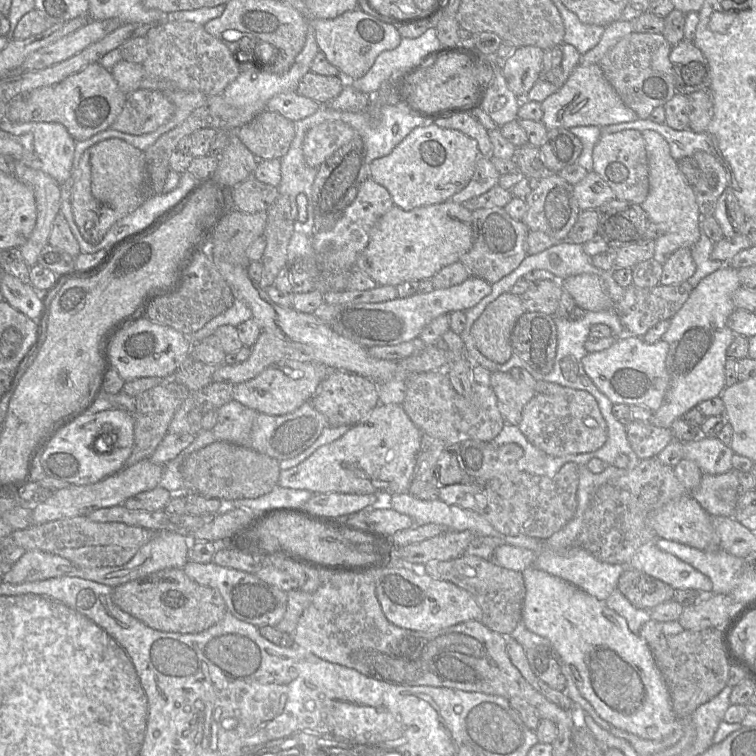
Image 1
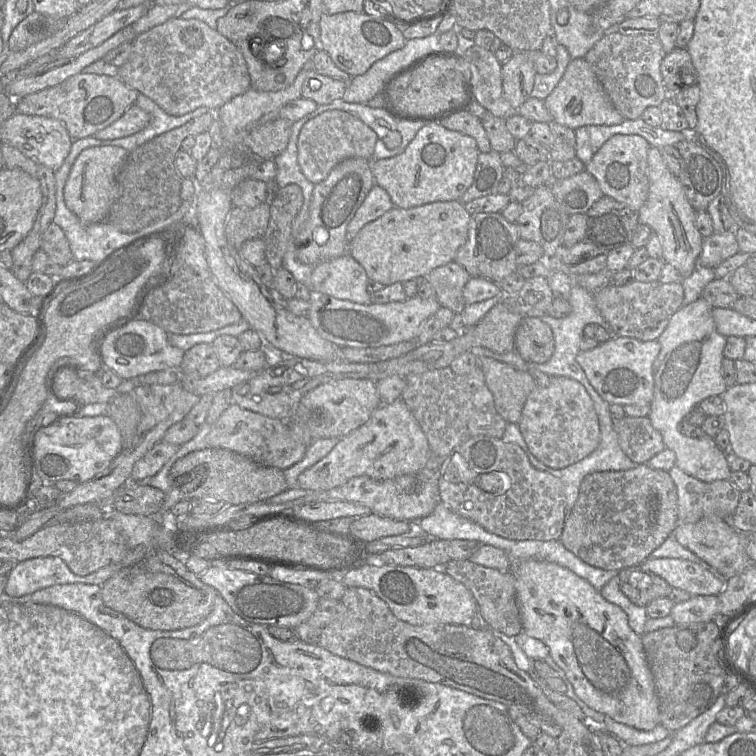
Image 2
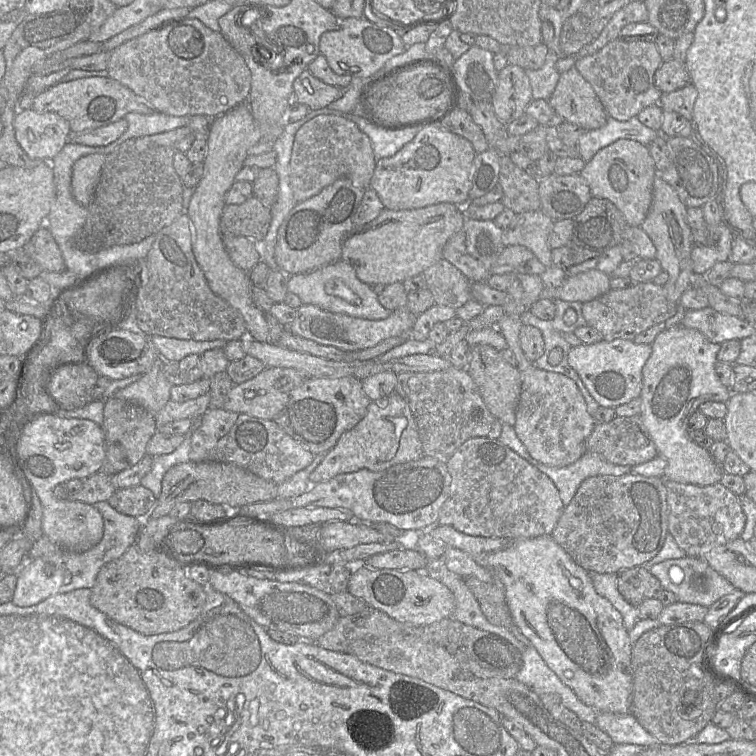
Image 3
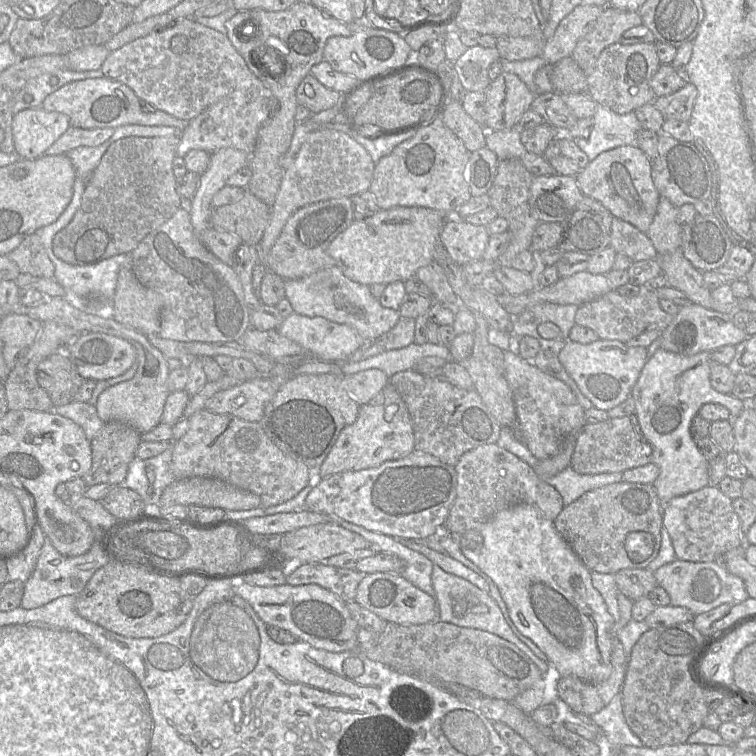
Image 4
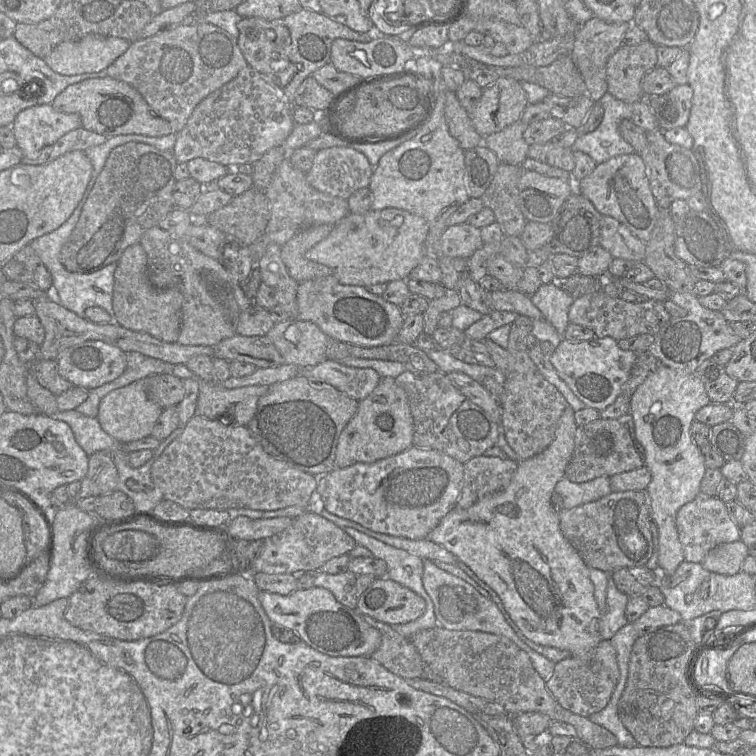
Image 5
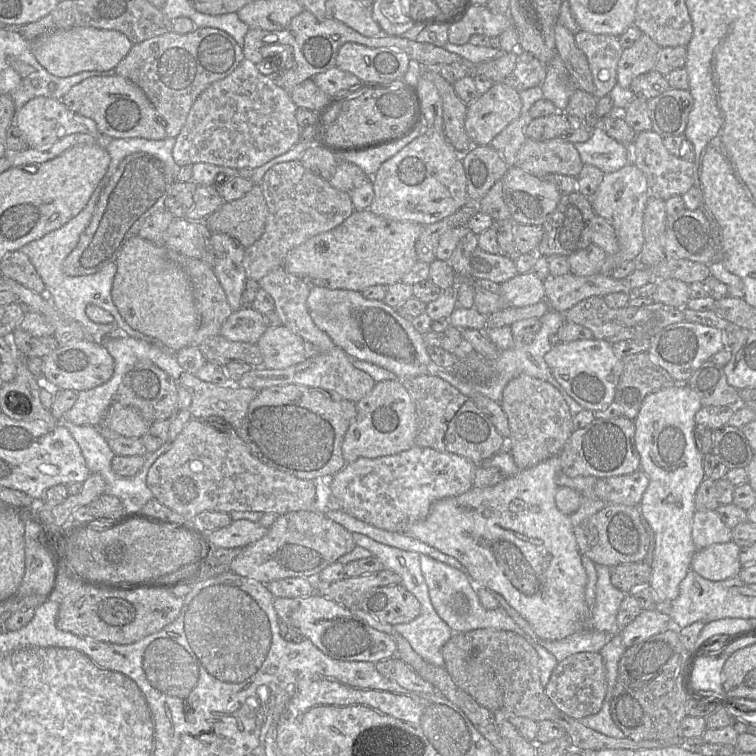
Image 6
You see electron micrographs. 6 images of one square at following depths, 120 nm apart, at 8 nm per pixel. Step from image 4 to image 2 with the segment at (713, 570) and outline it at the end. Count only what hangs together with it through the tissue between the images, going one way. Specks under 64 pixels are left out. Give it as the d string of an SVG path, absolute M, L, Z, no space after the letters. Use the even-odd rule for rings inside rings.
M647 558L640 566L691 596L718 595L725 586L725 580L704 562L698 564L679 558Z

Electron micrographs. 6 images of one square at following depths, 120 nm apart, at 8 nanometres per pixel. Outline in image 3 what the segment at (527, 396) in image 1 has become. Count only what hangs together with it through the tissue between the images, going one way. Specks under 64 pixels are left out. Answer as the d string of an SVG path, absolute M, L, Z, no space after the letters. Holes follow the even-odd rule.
M478 344L471 347L470 362L466 370L475 382L489 411L502 424L514 426L516 422L516 408L522 387L521 372L506 362L498 350L485 344Z

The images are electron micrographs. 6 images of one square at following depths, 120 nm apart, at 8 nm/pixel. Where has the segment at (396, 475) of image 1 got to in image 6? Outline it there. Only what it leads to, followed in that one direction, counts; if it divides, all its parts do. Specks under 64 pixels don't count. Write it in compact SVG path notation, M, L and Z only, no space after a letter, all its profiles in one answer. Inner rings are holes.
M400 380L377 382L373 389L356 403L356 408L357 416L350 424L341 446L346 464L362 457L374 459L395 455L415 446L417 435L415 406Z

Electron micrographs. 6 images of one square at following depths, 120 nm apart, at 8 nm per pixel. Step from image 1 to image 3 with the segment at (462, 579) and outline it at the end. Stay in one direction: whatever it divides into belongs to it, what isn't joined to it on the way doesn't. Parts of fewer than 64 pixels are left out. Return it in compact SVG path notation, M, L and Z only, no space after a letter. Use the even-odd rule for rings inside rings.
M473 576L465 578L465 584L474 594L483 614L491 624L507 629L513 626L503 584L499 587L493 582L483 582Z

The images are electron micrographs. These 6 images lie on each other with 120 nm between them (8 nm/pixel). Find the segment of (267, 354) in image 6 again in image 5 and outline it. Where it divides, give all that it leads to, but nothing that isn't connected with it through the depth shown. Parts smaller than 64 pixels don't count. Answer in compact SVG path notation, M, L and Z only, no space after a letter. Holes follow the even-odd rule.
M289 318L266 334L281 354L284 364L312 367L326 360L330 338L314 323Z

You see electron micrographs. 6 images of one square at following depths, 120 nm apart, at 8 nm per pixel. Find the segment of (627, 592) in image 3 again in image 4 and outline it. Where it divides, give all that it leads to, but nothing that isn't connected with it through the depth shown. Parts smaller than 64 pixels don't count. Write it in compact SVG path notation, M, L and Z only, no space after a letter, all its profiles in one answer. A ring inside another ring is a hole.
M648 568L622 569L615 573L615 582L619 591L632 601L647 597L657 586L654 572Z

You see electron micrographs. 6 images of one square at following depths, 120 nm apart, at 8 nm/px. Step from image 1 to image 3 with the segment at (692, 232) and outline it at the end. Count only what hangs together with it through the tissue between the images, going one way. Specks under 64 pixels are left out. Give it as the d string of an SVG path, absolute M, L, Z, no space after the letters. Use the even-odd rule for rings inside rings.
M656 171L652 204L640 227L652 240L656 248L656 259L662 270L669 275L663 287L666 290L667 299L672 303L679 303L683 292L691 287L691 276L694 273L691 259L692 229L687 224L686 215L687 207L681 202L675 189Z

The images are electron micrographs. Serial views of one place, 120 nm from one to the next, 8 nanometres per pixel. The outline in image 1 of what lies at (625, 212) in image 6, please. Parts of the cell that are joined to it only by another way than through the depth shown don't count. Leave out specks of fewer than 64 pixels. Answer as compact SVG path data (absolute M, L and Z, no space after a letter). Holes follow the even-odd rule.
M626 129L600 136L593 148L593 171L613 190L616 199L635 204L644 202L649 191L649 166L642 133Z

